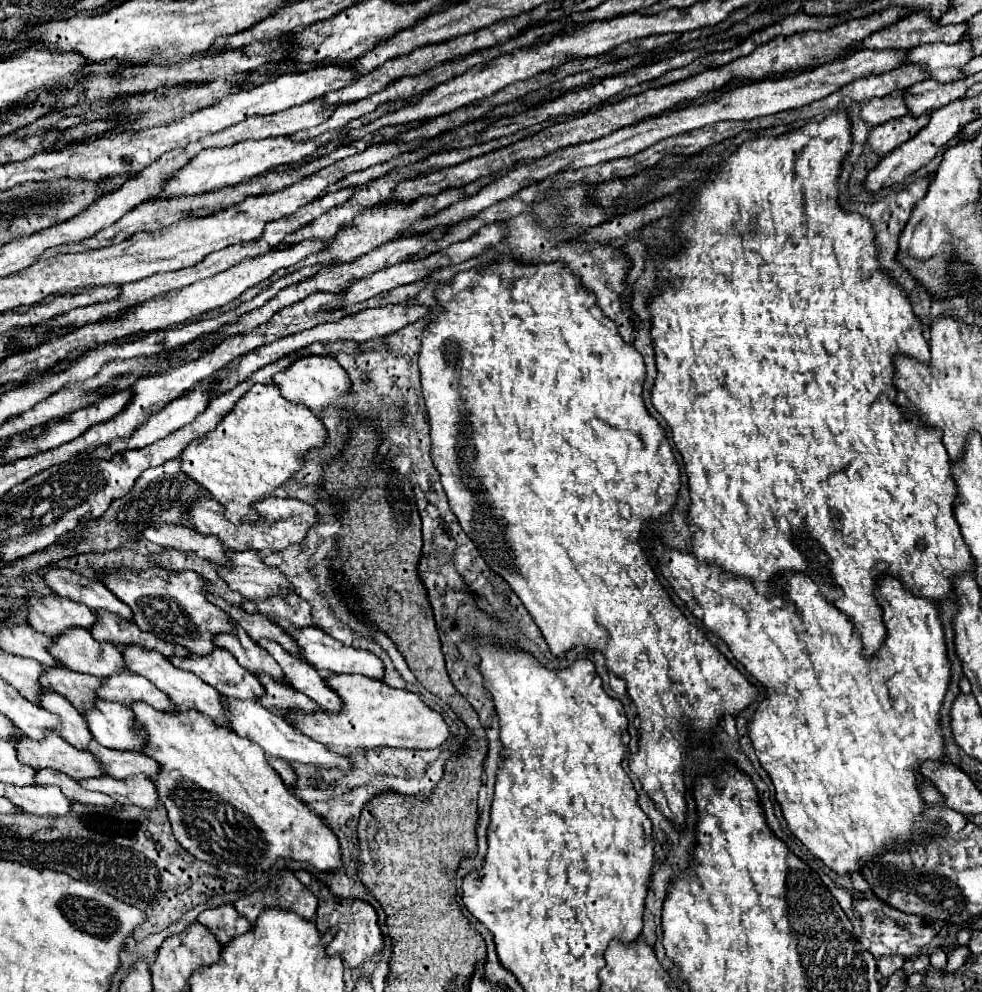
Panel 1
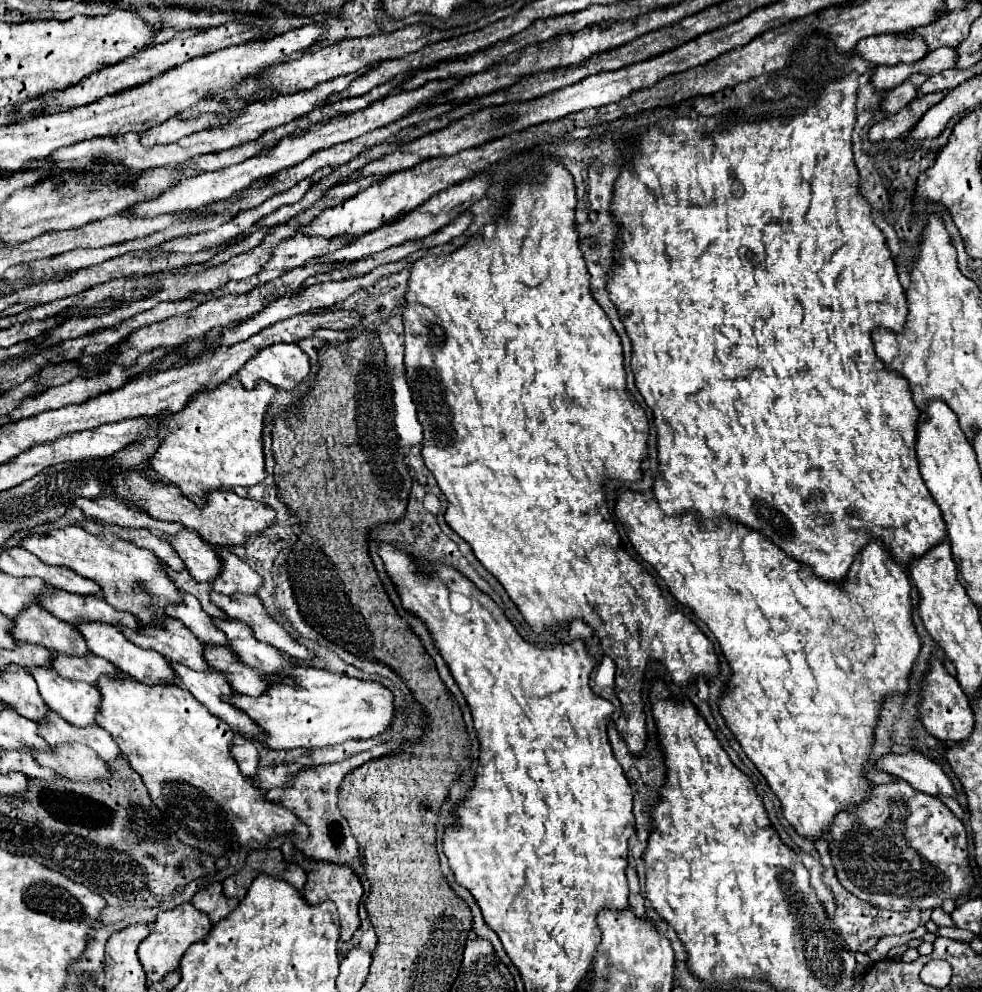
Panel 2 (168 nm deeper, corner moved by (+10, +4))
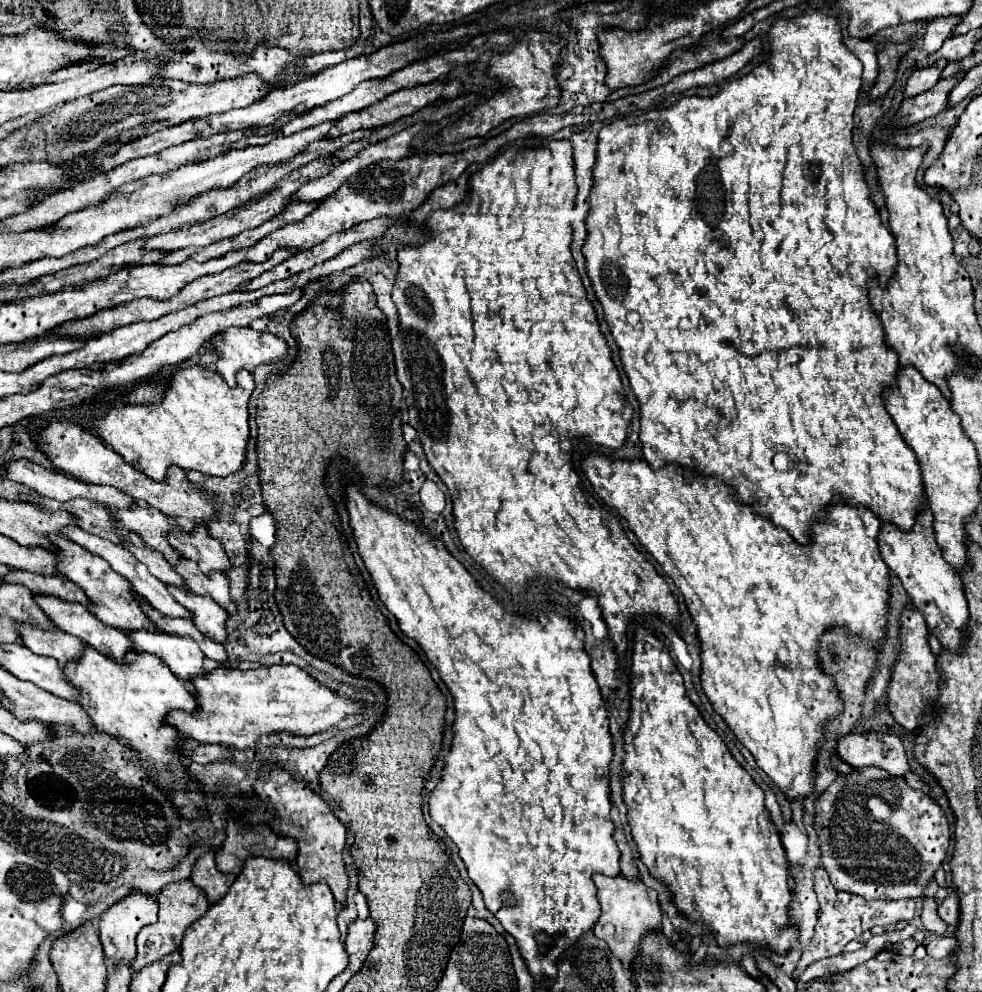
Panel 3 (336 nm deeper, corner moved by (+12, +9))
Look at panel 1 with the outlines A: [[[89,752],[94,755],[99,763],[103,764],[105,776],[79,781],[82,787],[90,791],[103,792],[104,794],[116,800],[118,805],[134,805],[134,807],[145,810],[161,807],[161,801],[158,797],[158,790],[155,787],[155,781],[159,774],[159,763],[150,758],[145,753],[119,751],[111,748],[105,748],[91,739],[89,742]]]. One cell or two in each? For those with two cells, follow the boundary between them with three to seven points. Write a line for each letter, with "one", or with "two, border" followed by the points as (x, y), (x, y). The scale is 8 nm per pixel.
A: two, border (105, 775), (111, 775), (116, 779), (126, 779), (131, 775), (142, 774), (154, 781)

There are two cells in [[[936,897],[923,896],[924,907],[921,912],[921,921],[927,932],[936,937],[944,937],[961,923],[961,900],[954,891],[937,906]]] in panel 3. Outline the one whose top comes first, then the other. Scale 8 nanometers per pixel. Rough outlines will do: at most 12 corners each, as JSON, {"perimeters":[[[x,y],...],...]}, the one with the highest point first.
{"perimeters":[[[954,891],[937,906],[950,930],[961,923],[961,900]],[[923,896],[921,921],[936,937],[951,930],[939,918],[936,897]]]}

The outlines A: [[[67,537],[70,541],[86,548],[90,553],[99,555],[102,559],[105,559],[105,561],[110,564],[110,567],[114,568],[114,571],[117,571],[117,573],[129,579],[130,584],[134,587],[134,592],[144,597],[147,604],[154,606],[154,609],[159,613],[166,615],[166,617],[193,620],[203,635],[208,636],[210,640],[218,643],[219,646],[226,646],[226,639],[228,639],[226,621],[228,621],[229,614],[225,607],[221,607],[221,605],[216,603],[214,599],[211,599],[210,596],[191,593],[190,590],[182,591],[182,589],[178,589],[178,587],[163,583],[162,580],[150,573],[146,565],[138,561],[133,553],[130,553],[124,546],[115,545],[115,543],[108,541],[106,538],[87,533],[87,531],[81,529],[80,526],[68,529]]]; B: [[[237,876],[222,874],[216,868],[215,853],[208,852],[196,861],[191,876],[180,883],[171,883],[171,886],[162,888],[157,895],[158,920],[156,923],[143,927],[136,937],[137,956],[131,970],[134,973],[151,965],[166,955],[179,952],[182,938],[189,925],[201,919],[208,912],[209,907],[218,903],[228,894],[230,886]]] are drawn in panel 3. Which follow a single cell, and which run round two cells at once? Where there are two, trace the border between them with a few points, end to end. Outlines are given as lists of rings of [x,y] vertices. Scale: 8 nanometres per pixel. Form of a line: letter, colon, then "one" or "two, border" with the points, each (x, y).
A: two, border (169, 586), (169, 592), (190, 611), (193, 619)
B: two, border (190, 878), (193, 884), (204, 893), (211, 905)

